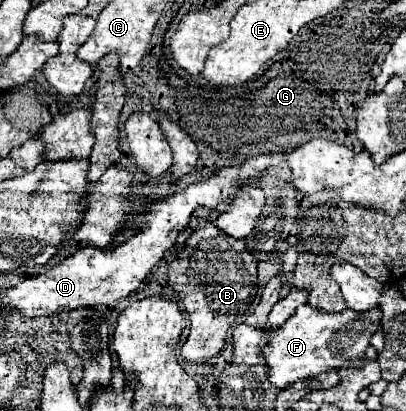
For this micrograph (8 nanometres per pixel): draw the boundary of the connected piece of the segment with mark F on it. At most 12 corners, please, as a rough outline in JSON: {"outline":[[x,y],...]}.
{"outline":[[300,306],[270,336],[270,382],[286,388],[366,362],[380,306]]}

